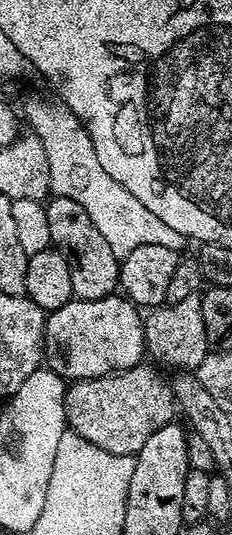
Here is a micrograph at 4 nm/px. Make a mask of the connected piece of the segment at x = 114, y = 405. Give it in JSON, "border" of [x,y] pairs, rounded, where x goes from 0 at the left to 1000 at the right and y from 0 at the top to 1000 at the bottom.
{"border":[[[603,679],[509,697],[366,708],[349,716],[366,723],[366,793],[319,807],[496,850],[599,847],[659,806],[694,806],[694,798],[741,793],[763,779],[754,738],[698,701],[664,680]]]}

